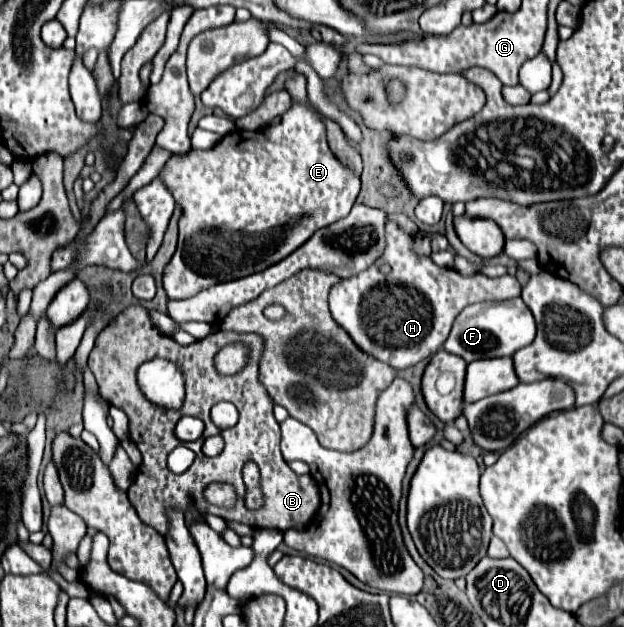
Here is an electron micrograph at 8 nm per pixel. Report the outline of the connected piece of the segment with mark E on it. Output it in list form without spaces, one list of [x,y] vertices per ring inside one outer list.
[[[292,77],[286,83],[286,91],[294,97],[294,105],[282,115],[280,123],[256,131],[232,131],[208,151],[194,149],[184,157],[172,157],[160,171],[166,187],[182,207],[178,249],[162,277],[170,299],[188,299],[210,285],[264,271],[296,251],[318,229],[350,213],[361,180],[330,153],[322,119],[304,103],[304,77]]]

